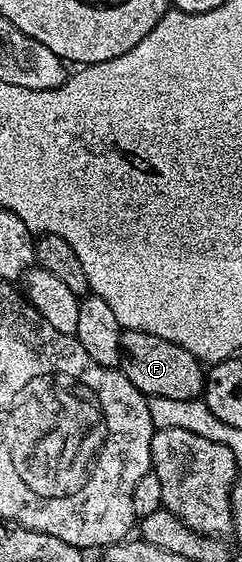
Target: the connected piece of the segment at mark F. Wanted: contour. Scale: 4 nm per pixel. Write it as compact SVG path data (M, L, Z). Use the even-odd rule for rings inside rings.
M123 330L120 348L122 374L136 384L140 393L150 398L168 396L168 400L192 400L203 393L206 384L203 363L192 356L192 352L180 348L180 344L172 344L172 340L160 340L160 336L152 336L148 332Z

